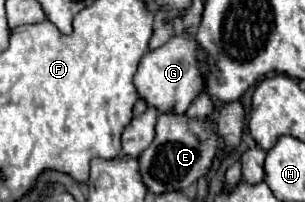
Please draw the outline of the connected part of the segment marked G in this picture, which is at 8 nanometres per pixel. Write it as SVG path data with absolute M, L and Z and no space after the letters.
M186 32L180 36L174 34L168 44L144 54L134 76L134 86L148 108L156 108L162 114L184 114L204 86L204 82L200 82L200 58L196 58L194 38Z

